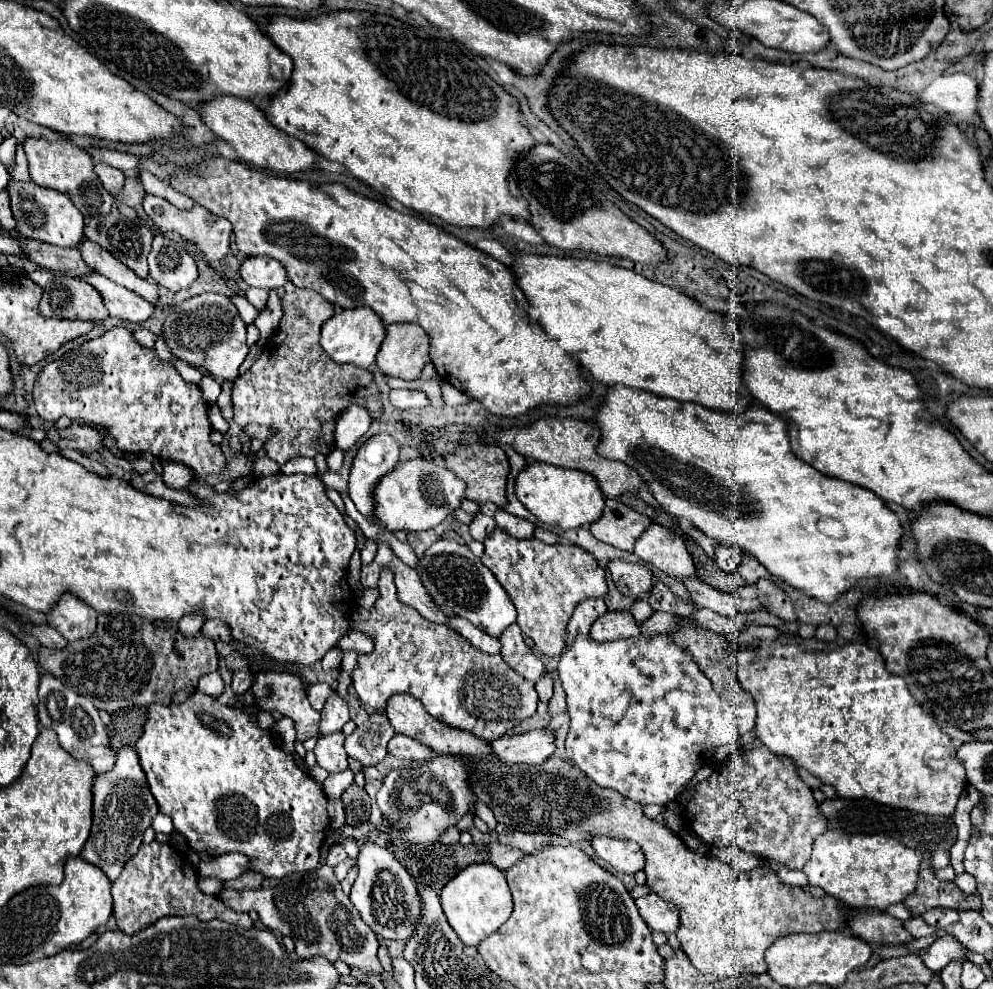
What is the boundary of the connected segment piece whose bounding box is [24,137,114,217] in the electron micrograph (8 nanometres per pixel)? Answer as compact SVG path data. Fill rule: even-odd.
M26 137L24 151L28 157L30 177L34 183L66 193L84 217L98 217L110 213L114 197L100 183L98 175L94 173L92 157L84 149L76 147L66 137L60 137L56 141L48 141L46 137Z

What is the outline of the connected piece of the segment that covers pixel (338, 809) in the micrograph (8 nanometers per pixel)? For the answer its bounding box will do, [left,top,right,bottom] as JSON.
[327,798,345,828]

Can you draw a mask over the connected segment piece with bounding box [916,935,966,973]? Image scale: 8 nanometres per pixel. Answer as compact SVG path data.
M944 935L936 939L930 947L920 949L916 955L924 961L926 967L930 967L934 973L940 973L950 959L962 959L964 961L966 947L960 945L952 935Z

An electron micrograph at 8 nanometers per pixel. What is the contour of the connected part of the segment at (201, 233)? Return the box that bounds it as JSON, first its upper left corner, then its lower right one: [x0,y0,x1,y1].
[144,195,232,261]

